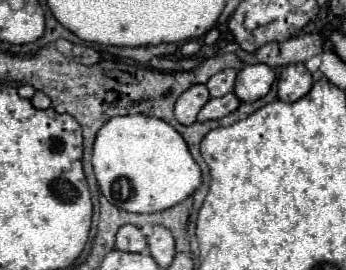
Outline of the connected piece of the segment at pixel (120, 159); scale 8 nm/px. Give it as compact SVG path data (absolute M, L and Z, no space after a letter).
M144 114L110 118L98 130L92 164L102 194L126 212L160 212L172 208L192 196L202 184L200 166L194 162L184 138L164 120Z

